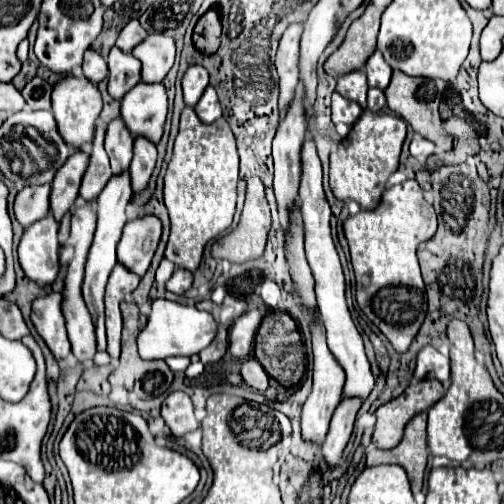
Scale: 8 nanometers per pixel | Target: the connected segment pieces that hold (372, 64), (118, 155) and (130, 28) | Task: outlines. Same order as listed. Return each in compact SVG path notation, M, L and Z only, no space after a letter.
M376 50L368 58L368 62L366 62L366 76L368 76L368 86L372 86L372 88L384 90L390 84L392 68L386 64L386 60L382 58L380 50Z
M114 118L108 124L106 138L104 138L104 148L110 156L112 172L118 174L130 166L132 160L132 136L126 132L126 124L122 124L122 118Z
M130 20L130 22L122 28L122 32L120 32L118 40L116 40L116 46L118 46L120 50L124 50L124 52L130 52L130 50L132 50L134 46L138 46L146 36L148 36L148 32L140 26L140 22L138 22L138 20Z

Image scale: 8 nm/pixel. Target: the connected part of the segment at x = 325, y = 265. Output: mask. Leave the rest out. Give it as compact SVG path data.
M306 138L302 148L302 182L300 182L300 210L302 210L302 226L304 226L304 250L306 260L312 268L312 276L316 280L316 302L320 316L326 326L326 338L328 348L334 354L334 358L340 362L340 366L346 372L346 384L344 384L344 396L362 396L366 398L370 390L374 388L374 376L370 372L368 358L364 354L362 336L356 330L352 316L348 312L346 300L344 300L344 274L338 260L338 252L334 248L332 236L330 236L330 206L326 202L324 190L322 190L322 166L320 158L316 154L316 146L312 138Z

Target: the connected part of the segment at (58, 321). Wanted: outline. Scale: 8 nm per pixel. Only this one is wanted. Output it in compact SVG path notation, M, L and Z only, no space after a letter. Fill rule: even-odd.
M48 292L44 296L38 296L32 304L32 322L58 362L70 354L62 300L62 292Z

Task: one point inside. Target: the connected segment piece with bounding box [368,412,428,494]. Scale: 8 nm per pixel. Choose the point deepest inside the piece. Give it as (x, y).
(411, 453)

